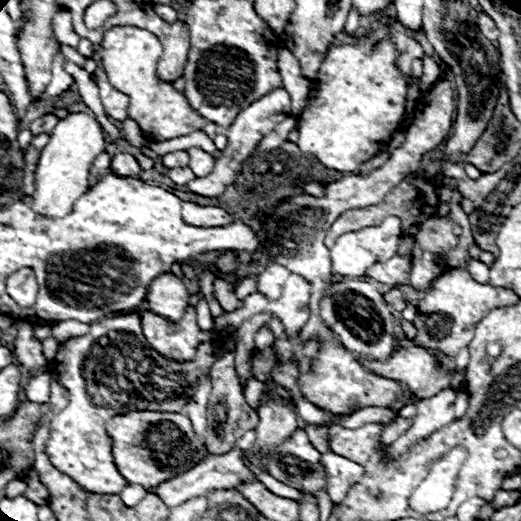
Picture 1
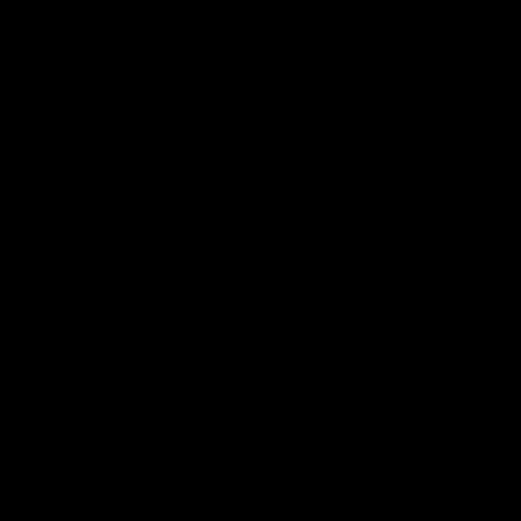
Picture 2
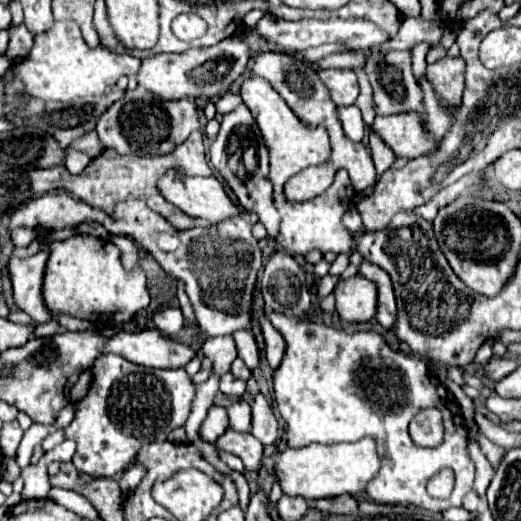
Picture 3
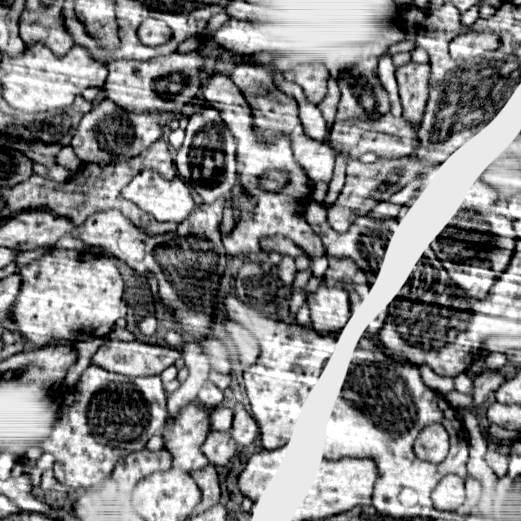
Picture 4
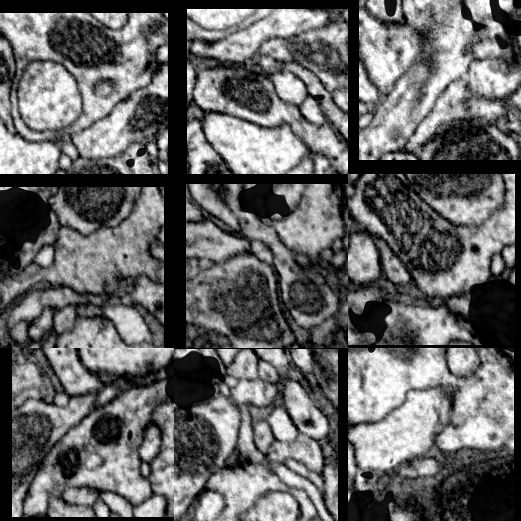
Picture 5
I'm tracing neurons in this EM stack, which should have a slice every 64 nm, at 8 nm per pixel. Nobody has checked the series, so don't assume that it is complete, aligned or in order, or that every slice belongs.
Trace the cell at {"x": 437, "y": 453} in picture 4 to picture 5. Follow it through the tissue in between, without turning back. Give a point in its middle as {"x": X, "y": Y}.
{"x": 463, "y": 359}

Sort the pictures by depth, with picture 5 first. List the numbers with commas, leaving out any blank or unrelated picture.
5, 3, 4, 1

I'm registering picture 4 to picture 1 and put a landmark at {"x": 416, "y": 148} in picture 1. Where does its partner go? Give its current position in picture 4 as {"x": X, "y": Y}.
{"x": 56, "y": 225}

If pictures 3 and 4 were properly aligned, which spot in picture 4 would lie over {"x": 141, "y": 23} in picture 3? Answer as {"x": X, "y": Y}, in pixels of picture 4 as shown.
{"x": 106, "y": 32}

